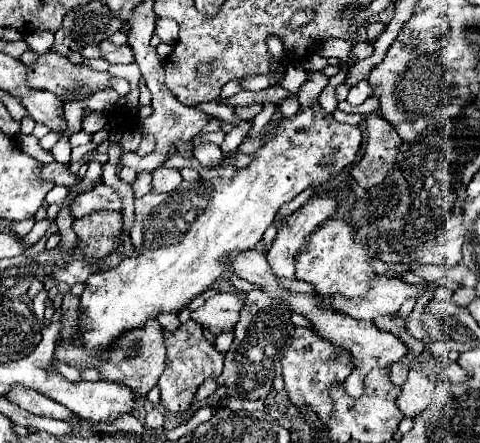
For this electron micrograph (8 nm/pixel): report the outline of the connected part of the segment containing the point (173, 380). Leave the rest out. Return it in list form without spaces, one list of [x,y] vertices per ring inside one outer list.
[[[189,320],[181,324],[175,332],[163,330],[165,336],[165,346],[167,346],[167,360],[165,360],[165,372],[159,378],[159,390],[161,390],[161,406],[175,414],[181,416],[185,414],[199,390],[199,386],[207,378],[217,378],[223,372],[223,356],[221,352],[203,336],[201,324]]]

